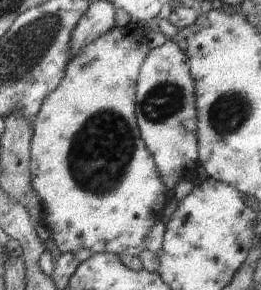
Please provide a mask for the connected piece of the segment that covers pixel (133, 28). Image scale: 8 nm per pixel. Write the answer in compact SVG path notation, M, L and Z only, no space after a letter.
M130 21L126 26L114 27L107 34L102 35L91 45L85 46L82 52L68 63L65 70L64 81L48 97L37 119L34 121L34 138L32 141L32 158L30 170L32 171L33 192L39 195L43 205L42 222L50 229L51 246L58 253L77 253L79 249L90 249L93 253L114 253L118 256L127 254L128 256L141 255L146 246L146 240L152 230L159 222L163 222L164 211L168 205L167 187L161 179L156 160L153 159L147 144L142 138L137 116L137 94L138 79L142 65L149 55L149 34L141 27L139 22Z

